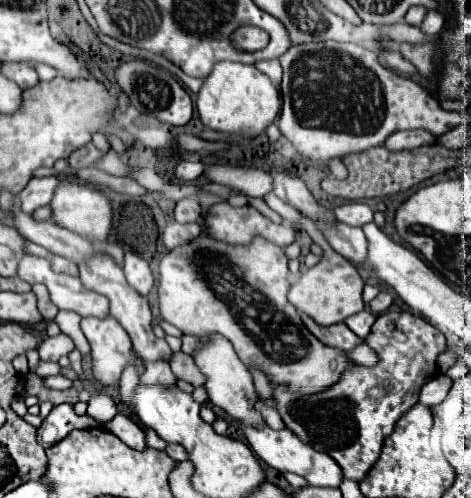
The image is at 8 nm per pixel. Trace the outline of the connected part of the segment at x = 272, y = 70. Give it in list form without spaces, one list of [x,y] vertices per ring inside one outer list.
[[[264,59],[264,61],[258,61],[256,67],[258,67],[260,71],[264,71],[264,73],[274,81],[274,85],[280,85],[282,67],[280,67],[280,61],[278,61],[278,59]]]

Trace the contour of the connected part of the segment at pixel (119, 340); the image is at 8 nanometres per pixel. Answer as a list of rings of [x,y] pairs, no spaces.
[[[110,313],[100,319],[84,317],[80,327],[92,347],[94,377],[104,385],[116,383],[124,365],[134,361],[132,343],[126,329]]]

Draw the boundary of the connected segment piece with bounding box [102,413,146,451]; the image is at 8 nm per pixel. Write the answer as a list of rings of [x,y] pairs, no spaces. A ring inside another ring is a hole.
[[[118,413],[112,421],[102,423],[110,433],[114,433],[118,439],[122,439],[128,447],[136,449],[136,451],[144,451],[146,449],[146,431],[130,417]]]

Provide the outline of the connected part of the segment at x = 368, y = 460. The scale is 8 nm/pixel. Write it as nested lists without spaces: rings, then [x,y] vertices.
[[[408,311],[380,313],[366,341],[368,341],[370,349],[378,355],[378,363],[372,367],[348,363],[340,381],[336,385],[332,385],[330,389],[324,389],[324,391],[312,393],[312,395],[302,395],[302,393],[292,393],[286,385],[272,385],[274,407],[282,415],[284,425],[290,431],[294,431],[296,435],[300,435],[300,439],[304,439],[304,443],[316,447],[316,451],[324,451],[324,453],[332,455],[332,459],[342,467],[344,475],[354,481],[360,481],[368,473],[368,469],[376,463],[376,459],[382,453],[384,439],[394,431],[396,421],[410,407],[414,407],[418,403],[420,389],[424,387],[424,383],[428,379],[432,379],[438,373],[438,365],[436,365],[438,355],[442,351],[446,351],[446,337],[434,325],[430,325],[426,319],[416,317]]]

